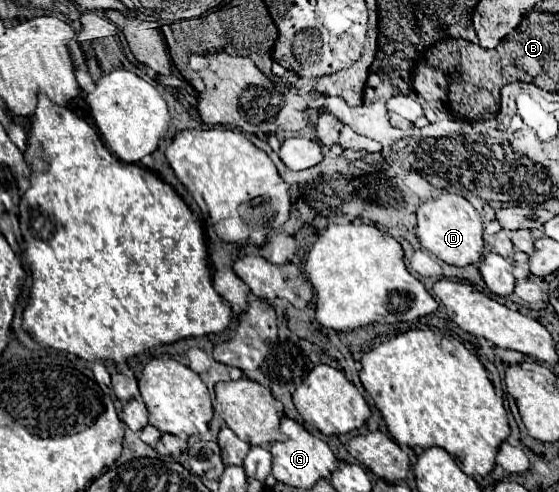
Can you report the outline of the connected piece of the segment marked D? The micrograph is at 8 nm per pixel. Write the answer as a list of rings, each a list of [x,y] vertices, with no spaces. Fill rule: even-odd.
[[[443,193],[417,209],[417,235],[421,247],[449,265],[465,267],[477,263],[483,253],[483,223],[473,205],[455,193]]]

